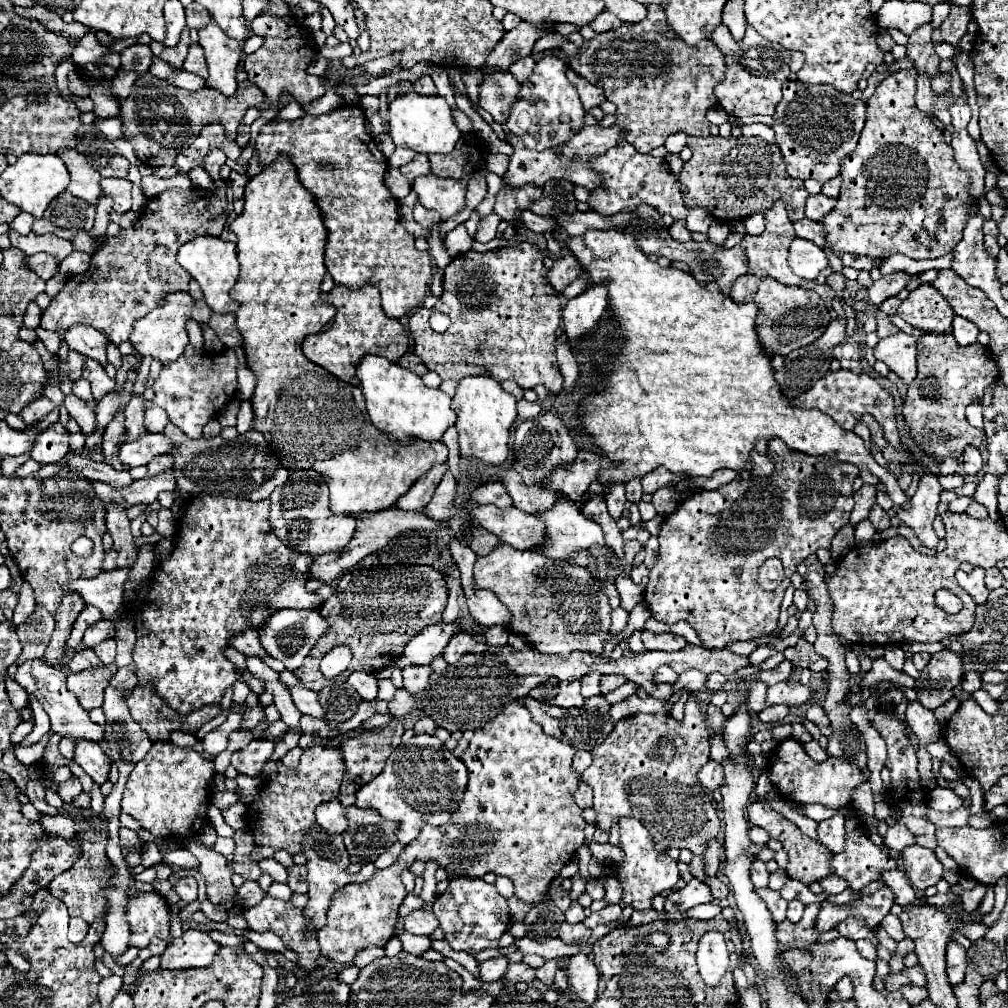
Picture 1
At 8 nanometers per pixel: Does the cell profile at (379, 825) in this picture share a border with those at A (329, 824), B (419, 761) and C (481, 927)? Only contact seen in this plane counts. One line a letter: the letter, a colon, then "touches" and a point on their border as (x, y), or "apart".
A: touches (347, 821)
B: touches (382, 818)
C: apart

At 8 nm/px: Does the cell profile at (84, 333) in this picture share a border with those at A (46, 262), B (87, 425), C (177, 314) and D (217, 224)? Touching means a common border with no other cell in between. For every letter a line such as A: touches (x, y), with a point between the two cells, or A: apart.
A: apart
B: apart
C: apart
D: touches (90, 326)

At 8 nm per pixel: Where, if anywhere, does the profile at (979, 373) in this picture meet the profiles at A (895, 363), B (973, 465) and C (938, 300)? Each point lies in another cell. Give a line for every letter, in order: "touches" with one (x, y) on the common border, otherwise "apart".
A: touches (916, 362)
B: touches (967, 446)
C: touches (936, 333)

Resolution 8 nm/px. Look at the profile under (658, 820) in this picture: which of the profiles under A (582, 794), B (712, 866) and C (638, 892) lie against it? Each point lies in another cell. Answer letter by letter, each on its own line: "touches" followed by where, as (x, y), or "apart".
A: touches (586, 783)
B: touches (706, 845)
C: touches (634, 818)

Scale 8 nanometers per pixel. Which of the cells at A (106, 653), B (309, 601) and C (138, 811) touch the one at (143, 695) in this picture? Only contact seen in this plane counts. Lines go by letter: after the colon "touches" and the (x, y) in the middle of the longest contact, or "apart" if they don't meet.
A: apart
B: touches (172, 708)
C: touches (160, 739)

